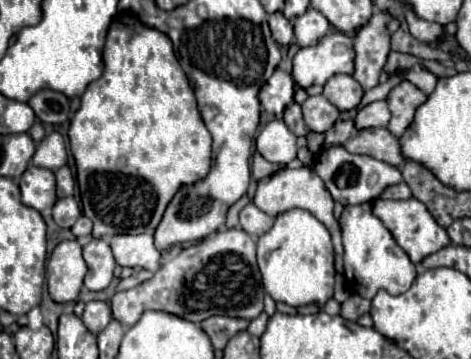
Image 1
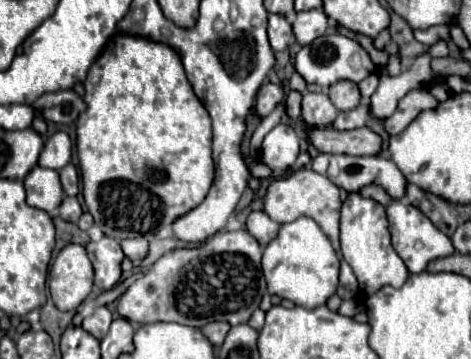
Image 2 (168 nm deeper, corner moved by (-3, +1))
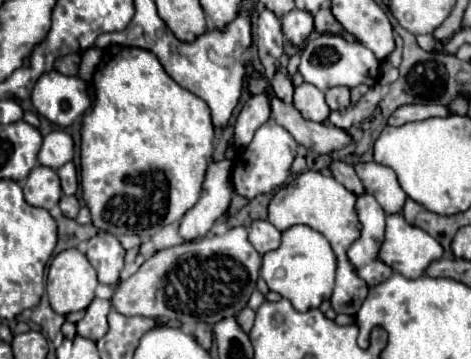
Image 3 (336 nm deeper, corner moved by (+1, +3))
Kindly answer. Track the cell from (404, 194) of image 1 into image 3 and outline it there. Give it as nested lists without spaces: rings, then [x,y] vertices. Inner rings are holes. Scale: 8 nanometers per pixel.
[[[333,160],[333,162],[329,164],[329,170],[331,170],[333,178],[335,178],[337,182],[341,182],[347,190],[355,192],[357,196],[363,194],[363,186],[361,186],[361,182],[359,182],[359,178],[357,178],[357,174],[355,174],[355,170],[353,170],[351,164],[345,164],[345,162],[341,162],[341,160]]]

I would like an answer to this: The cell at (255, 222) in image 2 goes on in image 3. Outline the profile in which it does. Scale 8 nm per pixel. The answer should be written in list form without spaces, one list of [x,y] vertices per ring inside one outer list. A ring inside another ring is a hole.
[[[255,220],[249,228],[249,242],[263,256],[263,254],[279,248],[281,232],[267,220]]]

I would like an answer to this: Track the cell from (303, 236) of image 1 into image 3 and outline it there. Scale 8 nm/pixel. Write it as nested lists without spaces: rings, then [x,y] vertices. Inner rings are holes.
[[[299,224],[299,226],[291,226],[289,230],[285,230],[281,246],[263,256],[261,276],[267,282],[269,290],[287,298],[295,310],[307,312],[311,308],[319,308],[323,300],[331,298],[335,270],[337,270],[337,258],[327,238],[315,232],[313,228]]]

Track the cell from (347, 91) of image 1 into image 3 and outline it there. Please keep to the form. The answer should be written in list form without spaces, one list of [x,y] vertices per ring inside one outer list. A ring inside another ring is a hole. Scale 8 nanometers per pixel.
[[[337,86],[337,88],[329,88],[325,92],[325,100],[327,100],[327,106],[331,110],[343,110],[351,104],[349,100],[349,88],[343,88],[343,86]]]

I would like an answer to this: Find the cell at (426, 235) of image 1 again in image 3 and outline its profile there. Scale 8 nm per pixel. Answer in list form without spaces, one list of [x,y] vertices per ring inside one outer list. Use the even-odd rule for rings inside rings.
[[[401,214],[387,216],[385,240],[379,250],[379,260],[383,264],[405,278],[419,278],[425,268],[439,258],[443,258],[443,248],[433,236],[407,224]]]

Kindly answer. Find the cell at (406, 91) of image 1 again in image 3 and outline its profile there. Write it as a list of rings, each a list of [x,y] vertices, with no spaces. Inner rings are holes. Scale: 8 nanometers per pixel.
[[[407,104],[397,108],[397,112],[393,112],[393,116],[389,118],[389,126],[403,126],[407,122],[415,122],[415,120],[427,120],[433,116],[449,116],[447,106],[439,106],[439,104]]]

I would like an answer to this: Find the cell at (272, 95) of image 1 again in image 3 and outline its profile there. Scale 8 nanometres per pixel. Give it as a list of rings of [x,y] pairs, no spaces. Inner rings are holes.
[[[265,94],[251,96],[245,102],[245,106],[241,108],[237,122],[235,122],[235,148],[243,150],[251,142],[255,130],[261,124],[265,124],[269,120],[269,116],[271,116],[271,110],[269,110],[267,96]]]

